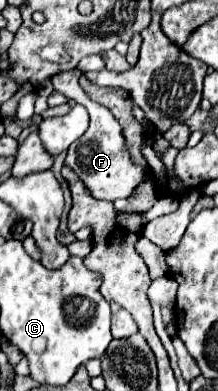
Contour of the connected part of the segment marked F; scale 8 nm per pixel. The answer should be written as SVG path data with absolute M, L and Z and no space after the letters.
M69 70L69 72L59 72L55 78L53 78L53 88L61 94L65 94L67 98L75 98L77 104L85 106L89 116L91 116L91 124L87 128L87 132L75 140L75 144L71 144L71 148L67 150L67 160L65 164L71 166L71 168L77 168L77 176L85 182L85 186L95 194L95 198L101 198L101 200L115 200L115 198L127 198L131 196L133 188L139 186L143 180L145 180L145 174L143 174L143 168L135 166L125 150L125 144L123 144L123 134L121 134L121 126L117 124L117 120L113 118L113 114L93 102L85 92L83 88L79 86L79 78L81 78L81 70Z

